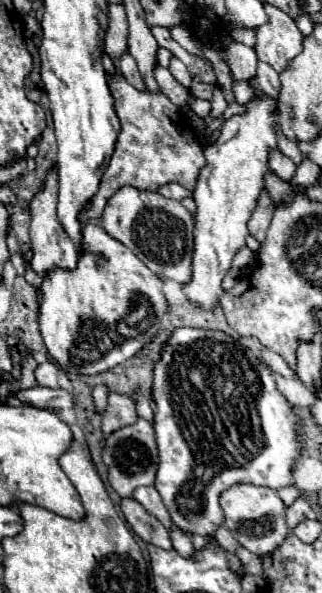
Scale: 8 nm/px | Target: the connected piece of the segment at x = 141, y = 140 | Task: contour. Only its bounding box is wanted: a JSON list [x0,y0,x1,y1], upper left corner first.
[81,73,205,219]

